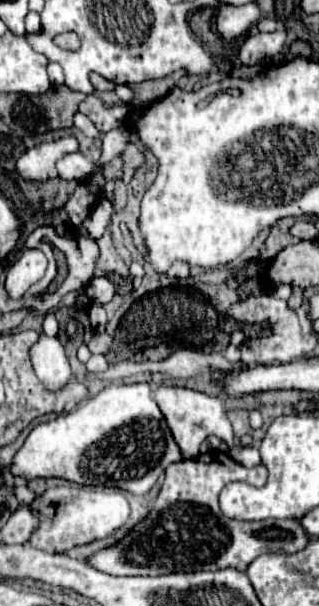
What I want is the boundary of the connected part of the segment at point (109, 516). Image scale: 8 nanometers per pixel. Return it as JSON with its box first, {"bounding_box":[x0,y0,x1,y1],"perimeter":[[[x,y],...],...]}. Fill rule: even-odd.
{"bounding_box":[30,487,130,553],"perimeter":[[[52,487],[46,489],[46,493],[32,503],[32,507],[44,515],[44,523],[40,523],[36,535],[32,535],[30,545],[48,553],[64,553],[76,545],[110,537],[130,517],[130,503],[124,495],[94,487]]]}

